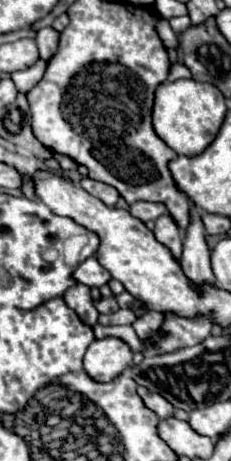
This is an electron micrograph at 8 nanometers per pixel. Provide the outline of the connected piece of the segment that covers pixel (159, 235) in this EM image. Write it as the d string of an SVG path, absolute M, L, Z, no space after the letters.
M165 213L161 215L161 219L155 221L155 229L153 235L159 243L163 243L165 247L169 247L171 255L181 261L181 251L183 251L183 233L179 231L179 227L173 223L173 219Z

